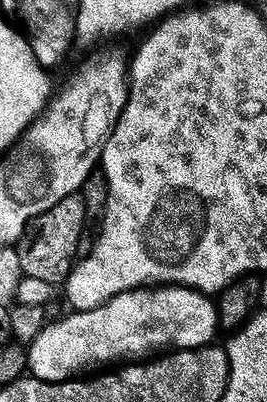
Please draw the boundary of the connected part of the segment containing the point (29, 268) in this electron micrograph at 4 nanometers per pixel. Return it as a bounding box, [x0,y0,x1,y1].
[16,192,85,286]

